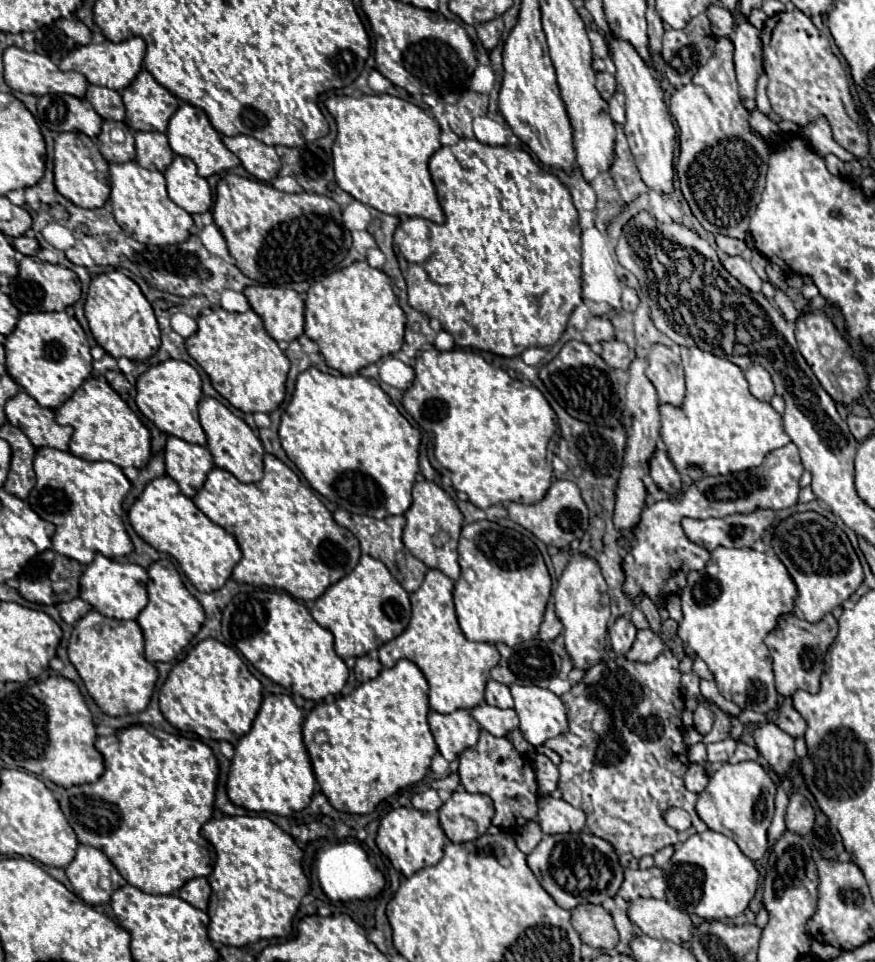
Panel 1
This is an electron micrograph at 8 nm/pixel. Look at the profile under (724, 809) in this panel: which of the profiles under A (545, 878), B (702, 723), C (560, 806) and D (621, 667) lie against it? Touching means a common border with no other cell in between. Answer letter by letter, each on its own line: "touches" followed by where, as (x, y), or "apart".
A: apart
B: apart
C: apart
D: touches (698, 814)

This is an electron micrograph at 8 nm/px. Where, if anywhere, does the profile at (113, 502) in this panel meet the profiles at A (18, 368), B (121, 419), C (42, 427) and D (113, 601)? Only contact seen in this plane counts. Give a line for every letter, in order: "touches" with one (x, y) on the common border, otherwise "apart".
A: apart
B: touches (95, 460)
C: touches (52, 448)
D: touches (104, 556)

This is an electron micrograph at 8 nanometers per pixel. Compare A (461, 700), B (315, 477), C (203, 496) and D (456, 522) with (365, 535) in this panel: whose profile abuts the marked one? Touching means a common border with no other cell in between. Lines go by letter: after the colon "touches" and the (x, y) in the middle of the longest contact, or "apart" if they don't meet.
A: touches (421, 582)
B: touches (369, 516)
C: touches (348, 530)
D: touches (407, 548)

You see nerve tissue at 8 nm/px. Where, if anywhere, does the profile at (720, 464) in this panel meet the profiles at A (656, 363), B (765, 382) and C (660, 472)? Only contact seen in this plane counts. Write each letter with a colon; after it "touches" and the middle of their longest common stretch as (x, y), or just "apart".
A: touches (684, 383)
B: touches (750, 391)
C: touches (673, 465)

